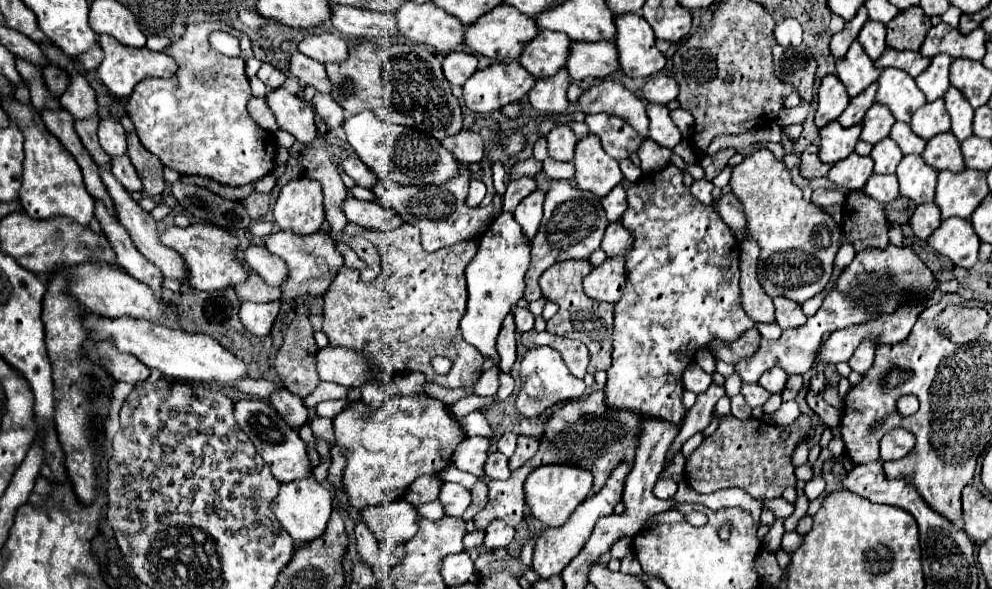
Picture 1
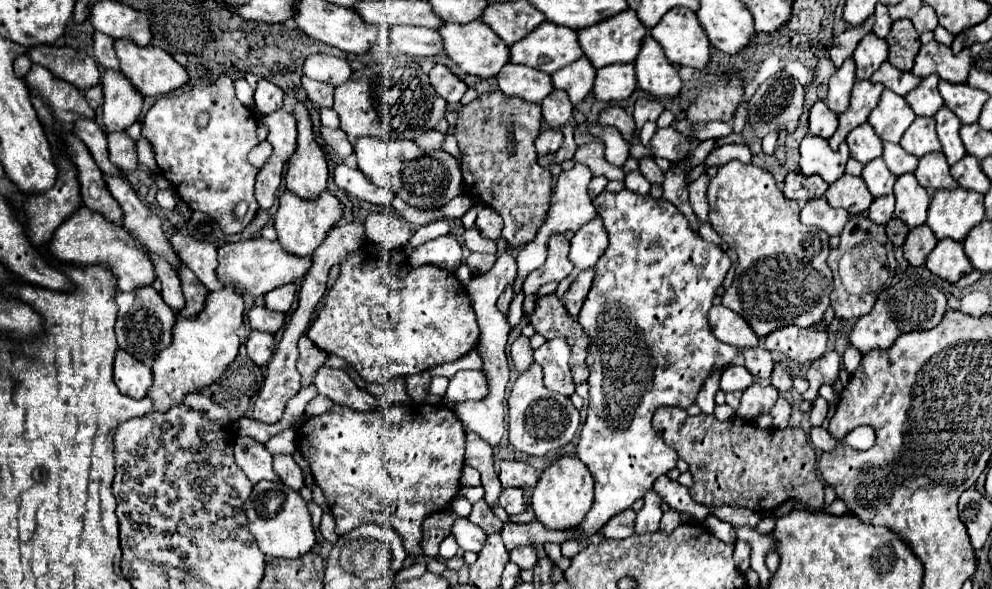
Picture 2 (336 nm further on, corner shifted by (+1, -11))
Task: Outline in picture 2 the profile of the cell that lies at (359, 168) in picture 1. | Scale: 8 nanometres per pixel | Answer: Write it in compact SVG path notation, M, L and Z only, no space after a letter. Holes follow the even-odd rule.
M347 164L335 166L335 184L359 200L381 204L381 206L391 206L391 200L395 196L391 190L379 188L361 170L349 168Z

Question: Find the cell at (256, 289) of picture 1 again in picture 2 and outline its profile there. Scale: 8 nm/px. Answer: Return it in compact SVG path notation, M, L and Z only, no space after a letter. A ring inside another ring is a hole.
M253 306L251 312L249 312L249 322L251 322L251 328L253 328L253 330L275 334L275 332L283 326L285 314L267 310L267 308L263 308L263 306Z

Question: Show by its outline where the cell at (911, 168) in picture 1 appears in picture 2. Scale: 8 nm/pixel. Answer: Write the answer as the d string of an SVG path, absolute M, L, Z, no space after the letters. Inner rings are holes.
M903 174L895 182L895 216L901 218L909 228L921 226L927 220L929 208L929 194L927 190L915 180L913 174Z

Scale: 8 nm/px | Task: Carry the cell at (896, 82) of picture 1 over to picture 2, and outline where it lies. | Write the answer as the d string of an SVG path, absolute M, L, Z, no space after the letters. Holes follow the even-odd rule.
M885 90L881 94L877 108L869 116L869 124L873 126L877 136L887 142L899 142L903 132L911 126L913 120L915 114L907 106L905 98L891 90Z

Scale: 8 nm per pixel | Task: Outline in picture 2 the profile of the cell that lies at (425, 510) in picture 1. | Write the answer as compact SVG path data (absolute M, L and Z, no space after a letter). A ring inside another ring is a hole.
M447 536L443 542L441 542L441 550L439 550L439 556L443 560L451 560L453 556L459 554L459 544L455 542L453 536Z

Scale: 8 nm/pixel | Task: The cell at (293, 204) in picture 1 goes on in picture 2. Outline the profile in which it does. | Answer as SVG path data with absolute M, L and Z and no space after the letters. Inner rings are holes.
M297 102L293 108L293 116L297 120L297 150L287 162L285 184L287 190L297 194L299 198L313 200L321 192L327 190L327 162L325 156L315 142L315 132L311 128L309 110L303 102Z

